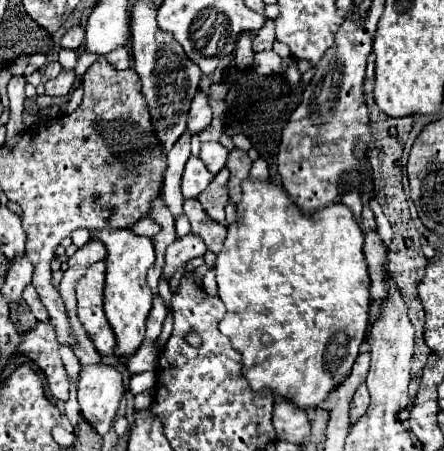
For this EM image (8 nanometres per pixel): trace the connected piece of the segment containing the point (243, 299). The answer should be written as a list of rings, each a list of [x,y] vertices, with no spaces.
[[[247,178],[243,184],[243,196],[241,202],[237,204],[237,220],[227,226],[227,238],[217,254],[215,262],[215,272],[217,272],[217,286],[219,286],[219,298],[223,300],[227,312],[219,324],[221,334],[225,334],[233,348],[241,352],[243,356],[243,374],[253,390],[259,388],[271,388],[275,394],[287,398],[289,402],[301,406],[301,408],[313,408],[319,402],[327,398],[331,390],[335,390],[345,376],[351,372],[351,366],[359,354],[359,346],[365,340],[367,334],[367,324],[369,324],[369,274],[367,274],[367,262],[363,258],[363,230],[359,228],[353,212],[343,206],[343,202],[335,202],[331,206],[319,208],[315,212],[303,212],[299,206],[287,196],[283,186],[277,186],[269,180],[251,180]]]

